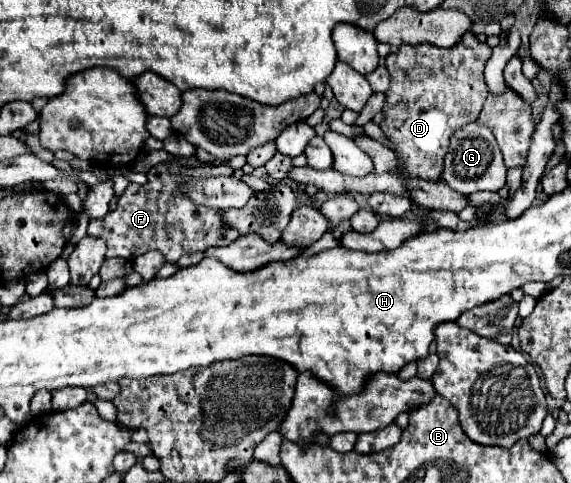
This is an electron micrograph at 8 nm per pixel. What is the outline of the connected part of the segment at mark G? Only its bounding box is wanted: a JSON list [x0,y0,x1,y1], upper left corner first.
[443,123,507,195]

